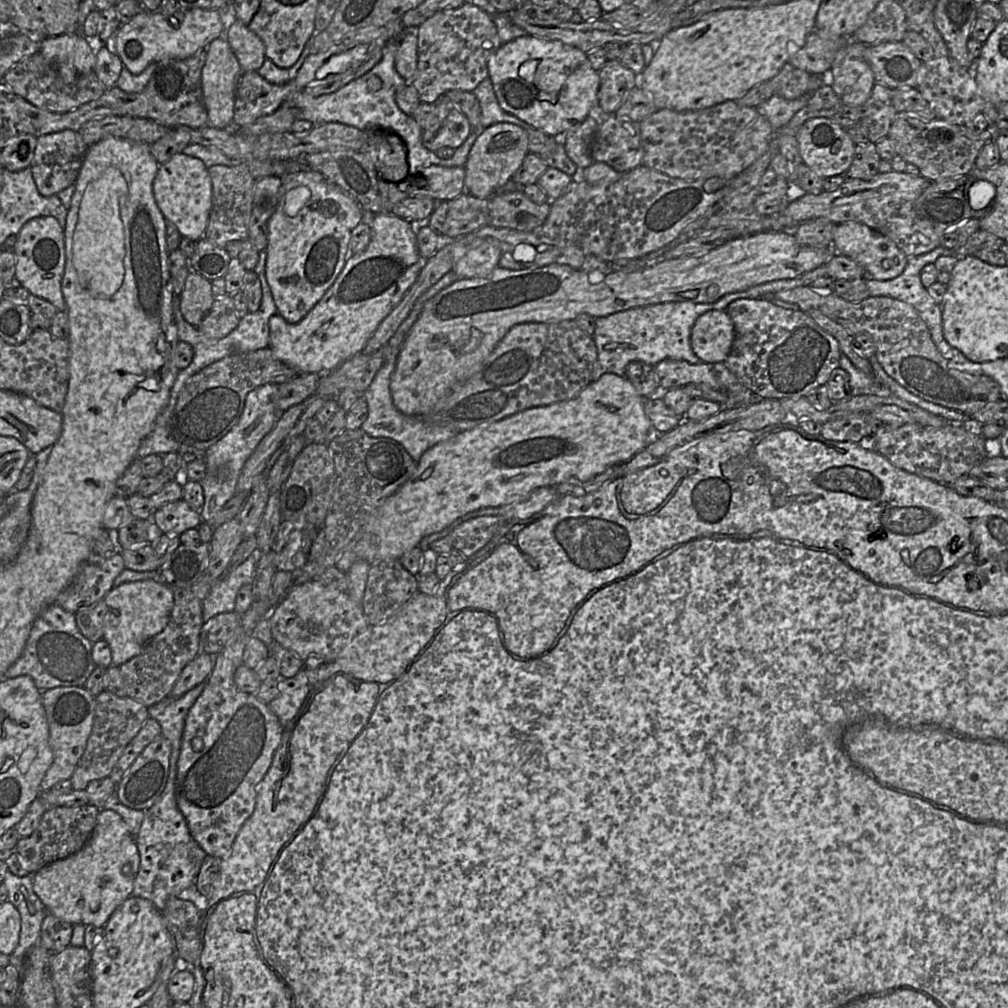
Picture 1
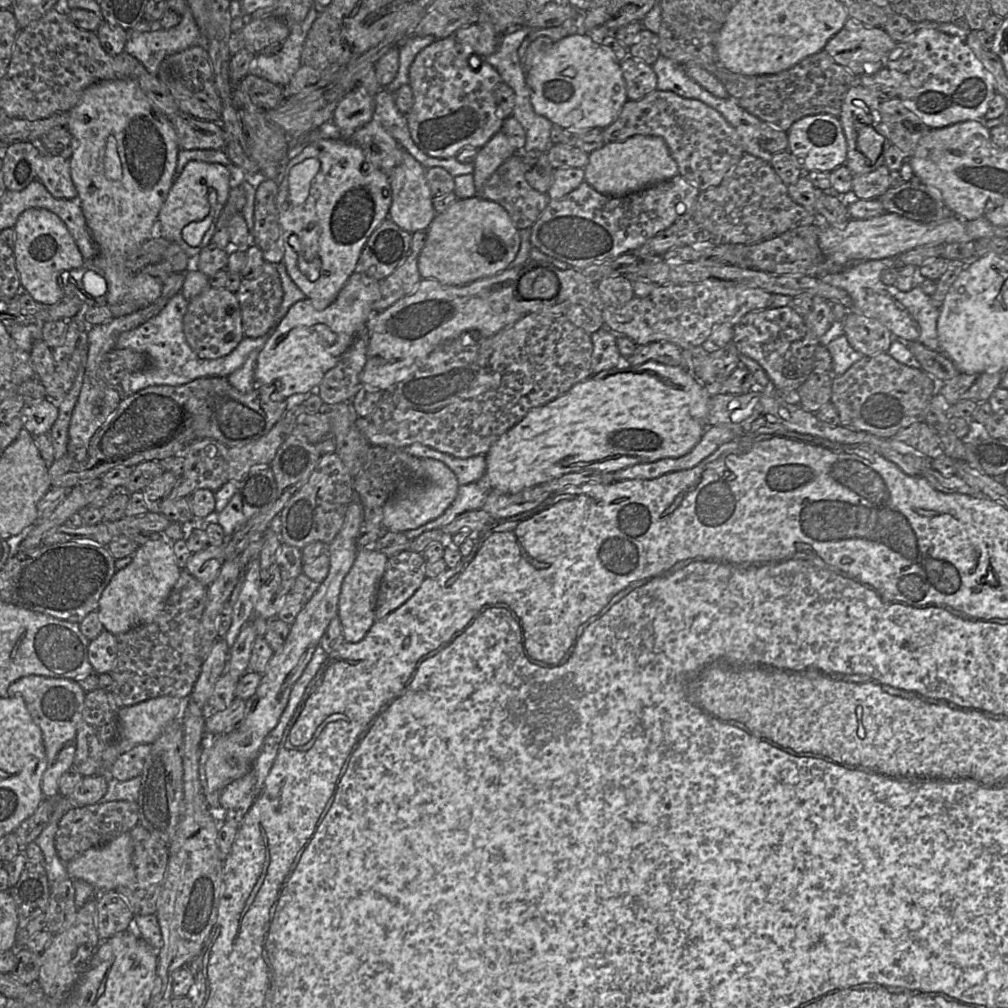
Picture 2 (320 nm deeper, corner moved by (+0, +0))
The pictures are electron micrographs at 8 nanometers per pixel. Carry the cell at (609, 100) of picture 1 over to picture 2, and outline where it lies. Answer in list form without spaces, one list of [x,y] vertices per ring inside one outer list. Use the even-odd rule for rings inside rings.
[[[629,55],[620,67],[628,100],[639,100],[657,89],[657,76],[651,65]]]

